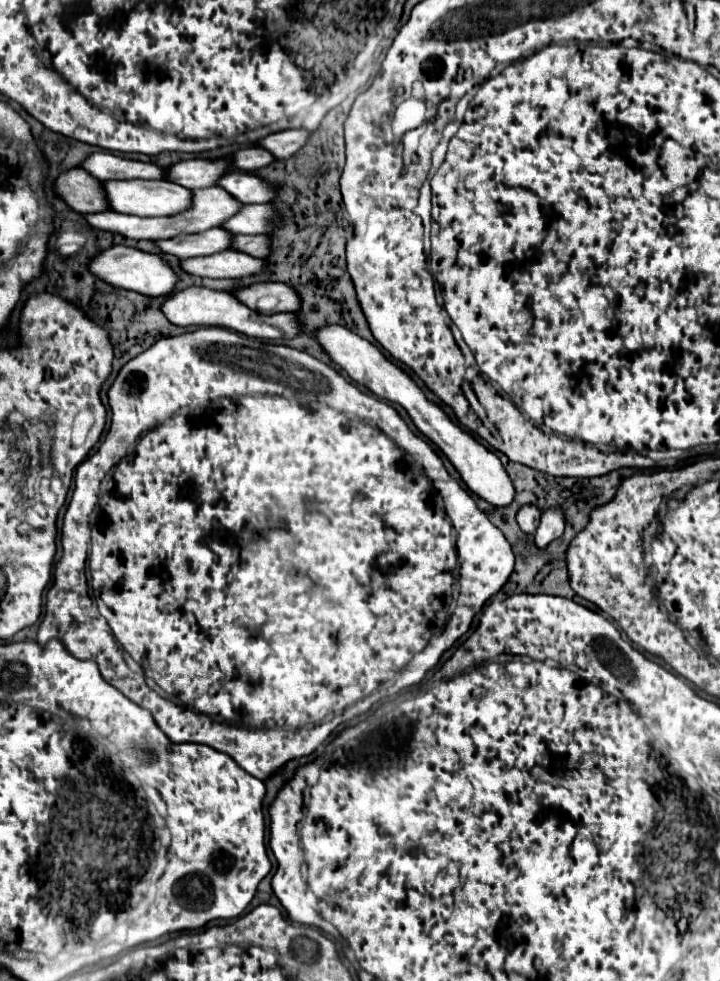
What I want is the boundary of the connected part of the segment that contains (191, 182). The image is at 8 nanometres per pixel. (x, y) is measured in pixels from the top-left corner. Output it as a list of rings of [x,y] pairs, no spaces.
[[[196,158],[196,160],[184,160],[172,164],[170,168],[166,168],[166,172],[170,172],[170,182],[194,190],[194,188],[214,186],[226,168],[228,168],[228,160],[210,162]]]

